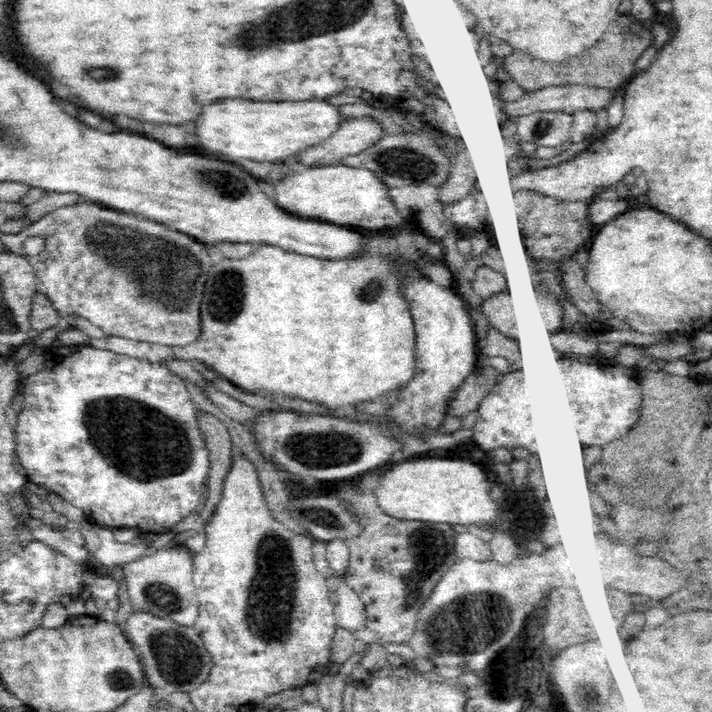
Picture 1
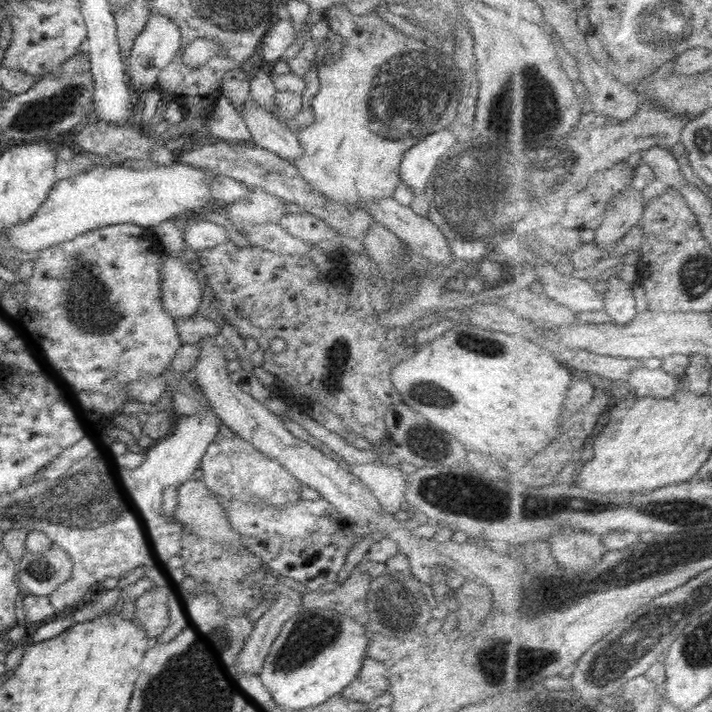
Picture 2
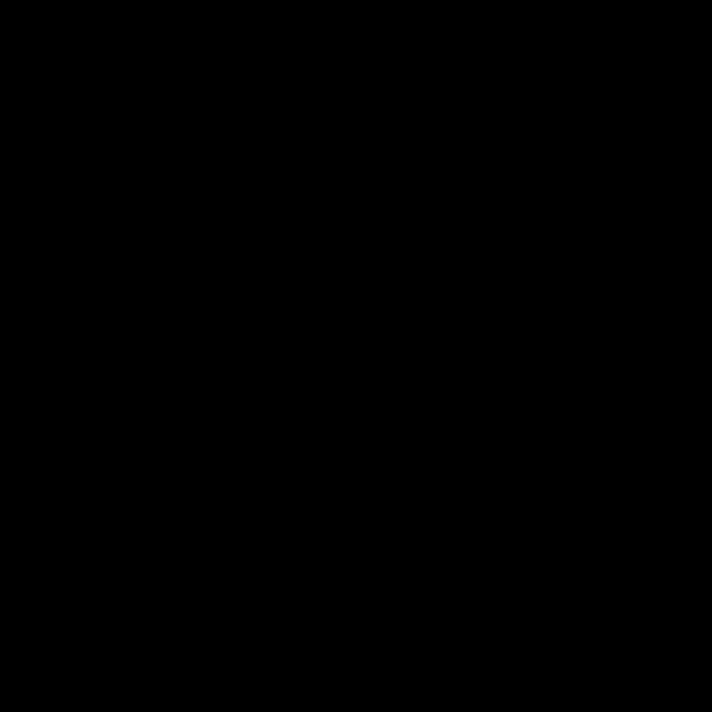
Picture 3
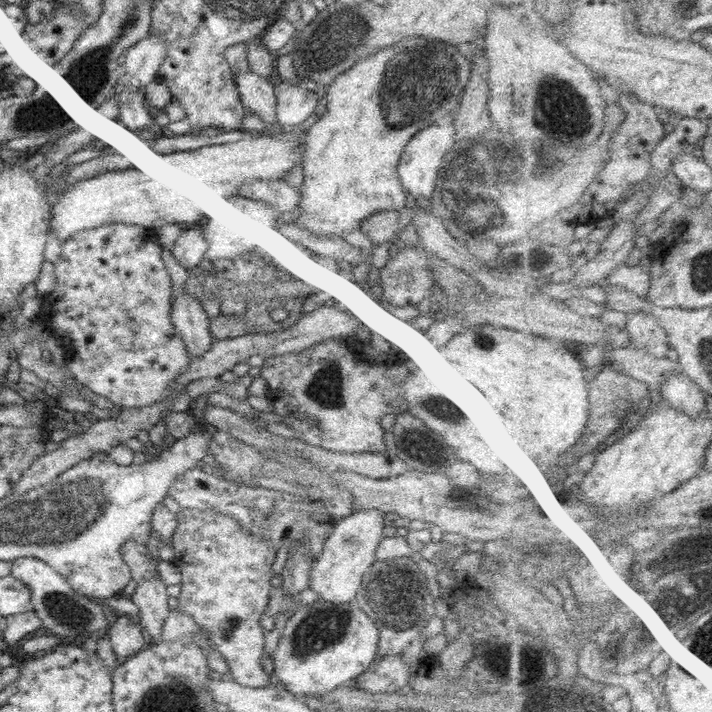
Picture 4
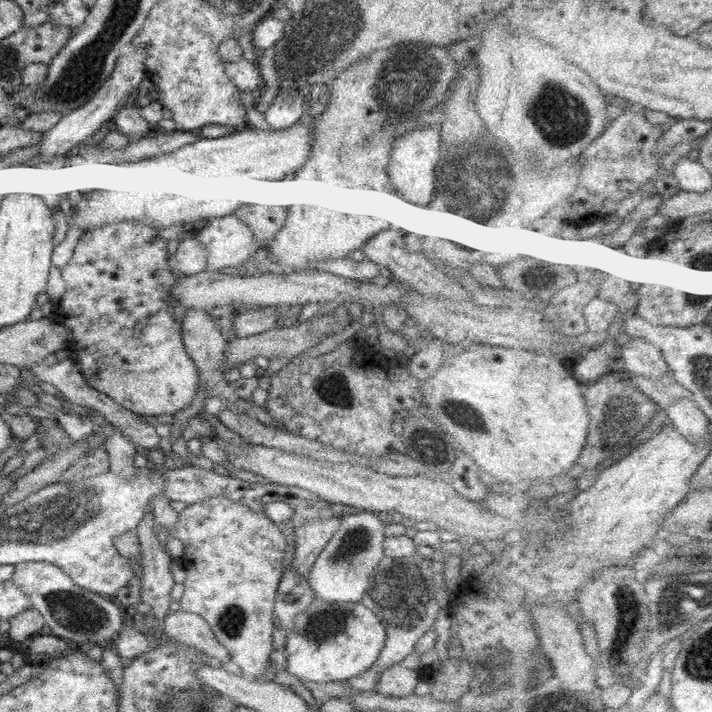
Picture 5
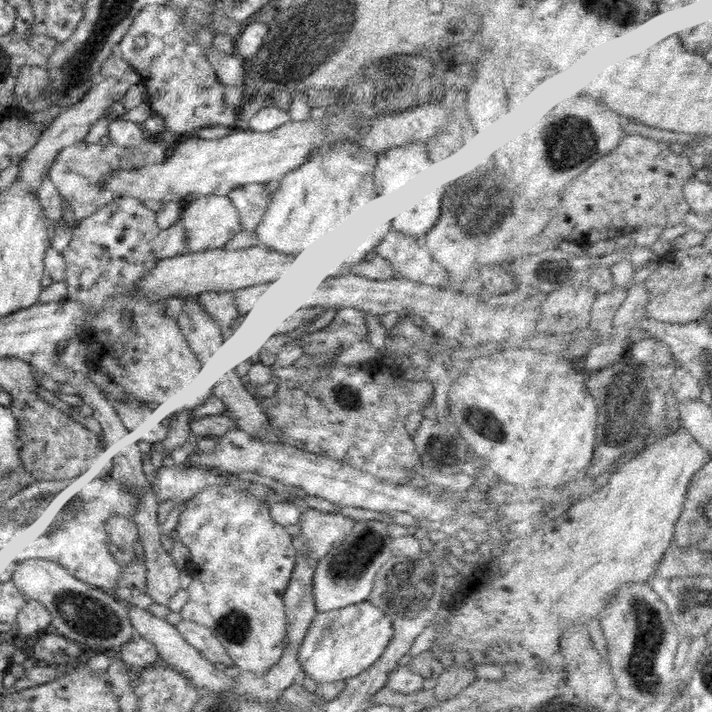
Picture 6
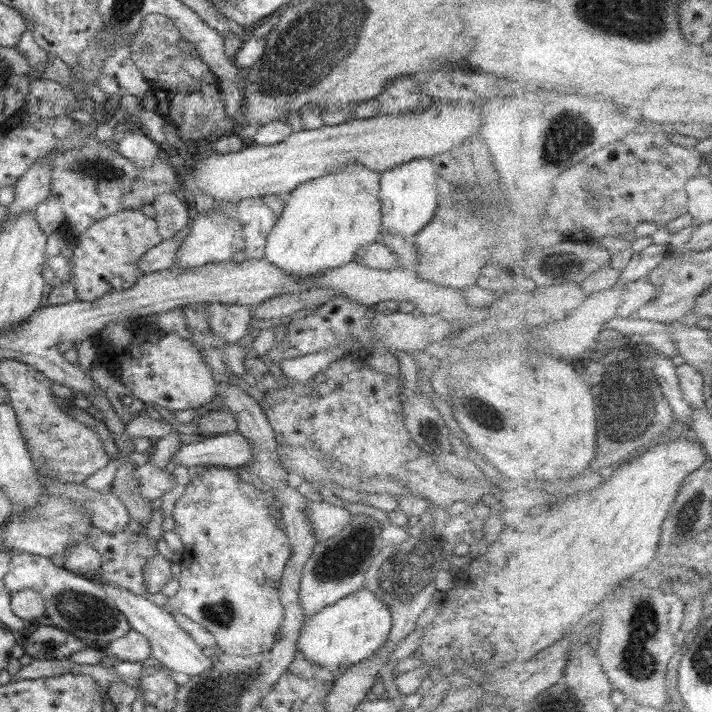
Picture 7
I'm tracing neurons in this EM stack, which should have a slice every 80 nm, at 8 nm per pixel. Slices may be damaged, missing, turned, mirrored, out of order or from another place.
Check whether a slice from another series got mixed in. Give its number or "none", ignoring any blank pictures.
1

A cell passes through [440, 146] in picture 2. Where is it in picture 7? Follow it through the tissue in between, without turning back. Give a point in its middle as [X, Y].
[408, 193]

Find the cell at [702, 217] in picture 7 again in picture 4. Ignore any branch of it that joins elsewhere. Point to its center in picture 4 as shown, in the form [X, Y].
[694, 172]

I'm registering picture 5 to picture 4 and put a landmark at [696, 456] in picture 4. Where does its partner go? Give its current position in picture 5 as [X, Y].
[693, 469]

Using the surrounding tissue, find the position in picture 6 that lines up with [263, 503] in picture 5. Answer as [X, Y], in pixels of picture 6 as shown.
[270, 505]

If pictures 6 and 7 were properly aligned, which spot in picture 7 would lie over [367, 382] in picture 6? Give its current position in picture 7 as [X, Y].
[357, 368]

